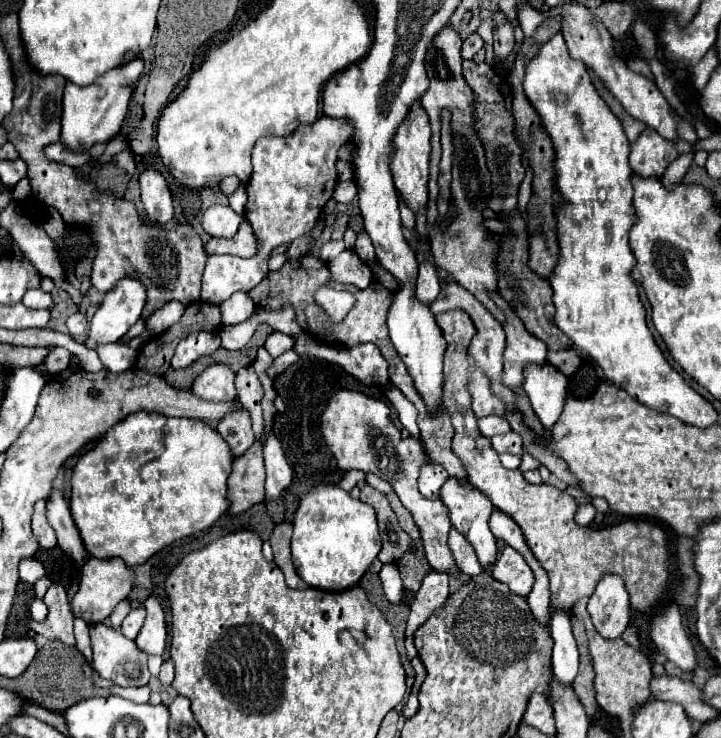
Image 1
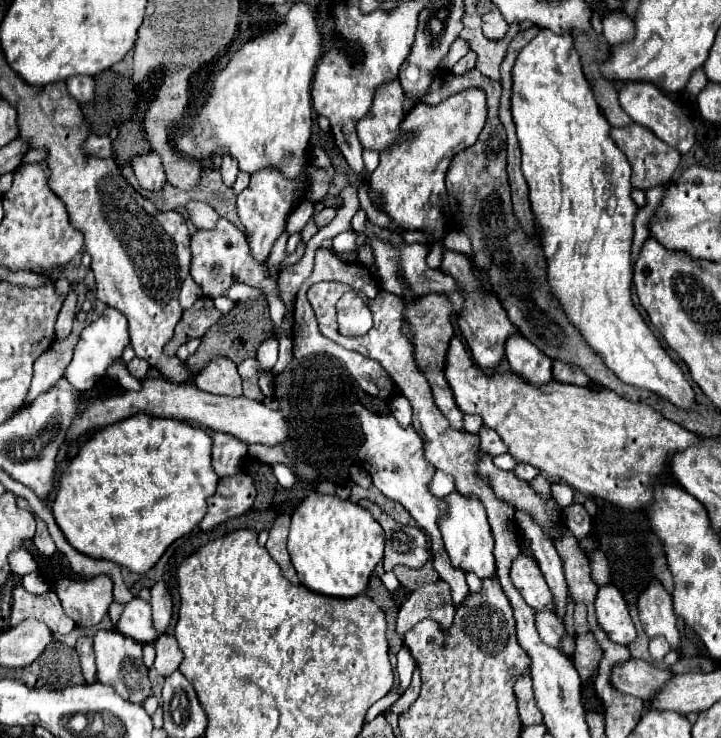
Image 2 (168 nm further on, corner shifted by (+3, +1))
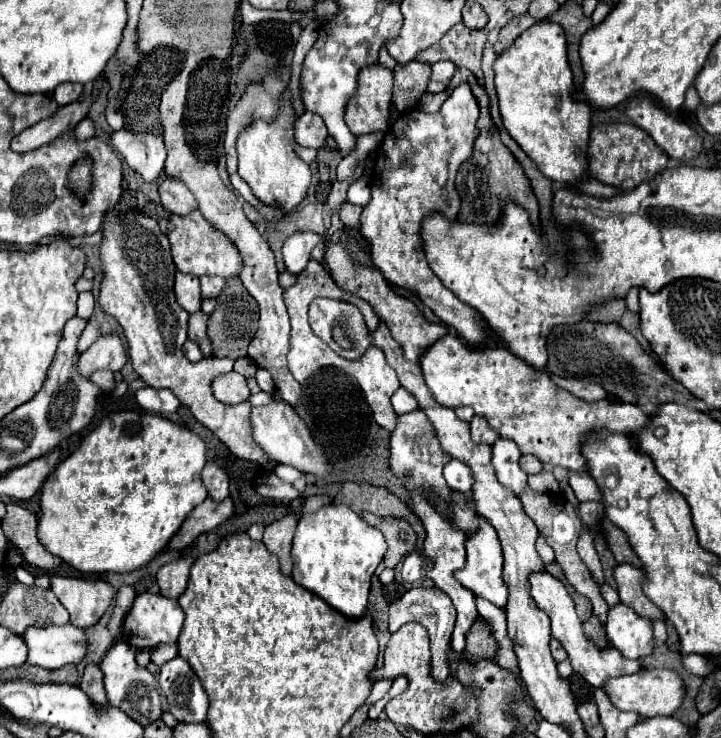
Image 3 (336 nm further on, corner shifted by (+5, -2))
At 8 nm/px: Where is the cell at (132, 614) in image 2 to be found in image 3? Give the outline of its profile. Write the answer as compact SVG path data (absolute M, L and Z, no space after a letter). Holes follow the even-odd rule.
M139 593L133 601L133 607L125 615L123 621L123 639L133 647L133 649L155 649L161 643L175 645L179 639L179 633L183 629L185 613L179 605L177 599L169 599L161 593Z

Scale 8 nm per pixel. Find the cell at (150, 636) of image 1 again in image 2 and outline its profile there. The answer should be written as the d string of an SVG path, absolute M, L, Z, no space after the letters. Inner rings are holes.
M157 582L151 588L151 608L153 608L153 628L157 630L159 636L163 636L173 614L171 594L167 592L165 582Z

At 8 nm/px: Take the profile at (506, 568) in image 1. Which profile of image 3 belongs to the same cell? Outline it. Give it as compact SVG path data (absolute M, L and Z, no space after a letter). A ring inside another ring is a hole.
M541 571L541 573L535 573L533 577L529 577L529 585L531 585L531 597L535 599L537 607L541 607L549 619L551 619L551 635L555 639L561 641L561 645L565 647L565 651L569 653L569 661L573 665L573 669L587 681L591 683L593 687L601 687L605 683L607 677L619 677L623 673L635 673L637 669L643 669L639 661L631 661L627 657L623 657L617 649L613 647L605 647L605 649L599 649L583 631L583 625L575 613L575 607L573 607L573 601L565 589L565 585L551 577L549 573Z

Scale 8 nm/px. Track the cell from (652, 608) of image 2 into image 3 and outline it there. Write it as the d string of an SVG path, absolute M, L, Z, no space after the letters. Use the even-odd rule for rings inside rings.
M619 563L613 567L613 579L615 579L617 593L619 593L619 599L623 605L631 607L637 615L649 617L651 621L665 619L661 609L643 595L643 589L641 589L643 573L641 573L641 569L637 569L629 563Z

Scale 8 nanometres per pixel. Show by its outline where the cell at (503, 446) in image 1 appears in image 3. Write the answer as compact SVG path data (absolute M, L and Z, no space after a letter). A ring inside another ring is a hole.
M475 415L475 417L471 419L471 437L473 437L473 441L477 441L477 443L493 445L493 441L499 437L499 433L489 427L487 417Z

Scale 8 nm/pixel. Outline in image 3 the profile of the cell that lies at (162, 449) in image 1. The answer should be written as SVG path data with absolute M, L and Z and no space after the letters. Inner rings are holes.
M115 411L45 479L39 497L37 539L51 555L81 573L135 571L147 565L177 533L185 517L205 501L207 489L201 481L205 455L205 443L183 425L149 411Z

